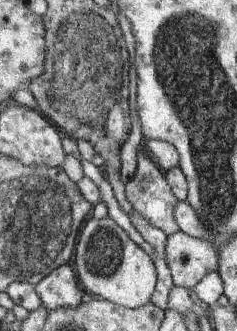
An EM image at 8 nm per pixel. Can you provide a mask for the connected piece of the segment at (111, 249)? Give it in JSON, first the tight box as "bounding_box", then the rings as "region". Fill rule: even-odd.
{"bounding_box":[73,217,157,310],"region":[[[109,217],[102,220],[92,218],[90,222],[86,222],[73,264],[77,267],[78,278],[87,293],[96,294],[106,301],[132,310],[152,305],[157,287],[157,266],[152,264],[150,256],[140,246],[136,246],[130,236]]]}

